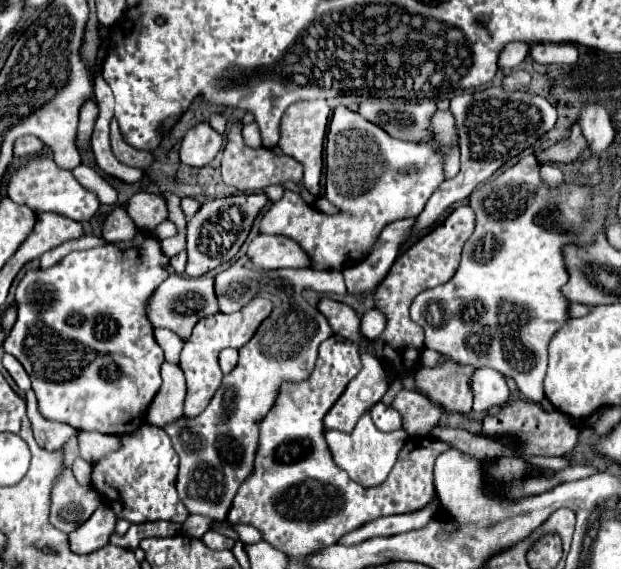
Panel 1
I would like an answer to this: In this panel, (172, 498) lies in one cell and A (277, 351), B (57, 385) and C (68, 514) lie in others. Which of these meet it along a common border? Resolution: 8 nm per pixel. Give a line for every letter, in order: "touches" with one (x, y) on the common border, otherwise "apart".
A: touches (177, 470)
B: touches (132, 431)
C: touches (96, 492)

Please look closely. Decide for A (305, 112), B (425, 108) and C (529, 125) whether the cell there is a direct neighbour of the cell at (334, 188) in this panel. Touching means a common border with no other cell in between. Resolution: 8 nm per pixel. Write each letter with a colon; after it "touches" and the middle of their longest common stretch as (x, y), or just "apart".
A: touches (324, 142)
B: touches (386, 131)
C: touches (431, 196)

